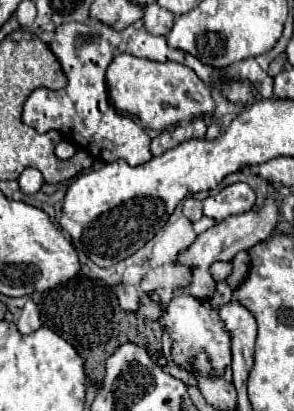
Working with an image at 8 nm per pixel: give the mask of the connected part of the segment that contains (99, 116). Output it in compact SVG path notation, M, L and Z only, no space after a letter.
M90 20L88 24L70 22L68 26L60 26L60 30L56 30L56 34L54 34L54 40L50 42L50 50L60 60L64 74L68 76L68 84L62 90L44 90L44 88L38 90L36 88L24 104L24 114L22 114L24 124L32 126L38 132L58 130L64 136L64 140L76 144L78 148L86 150L92 158L102 160L102 162L126 160L130 166L140 166L140 164L148 162L152 158L150 136L144 132L144 128L140 124L136 124L132 118L120 114L112 106L112 102L108 98L106 82L104 82L108 64L114 60L114 56L118 56L124 50L138 58L148 58L148 60L157 62L172 60L172 62L184 64L184 66L192 68L200 80L218 88L228 98L228 102L238 104L242 108L248 108L258 100L258 84L240 82L234 78L226 80L220 76L220 70L202 64L192 54L182 52L182 50L172 50L166 46L168 46L166 38L148 34L142 20L134 22L132 26L128 26L122 32L112 30L110 26L104 26L102 22L96 22L96 20Z

